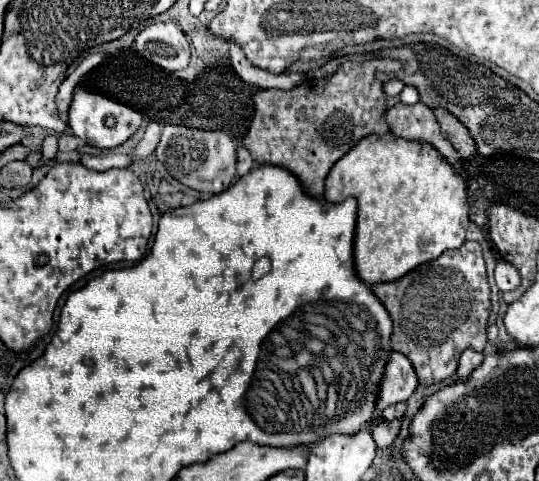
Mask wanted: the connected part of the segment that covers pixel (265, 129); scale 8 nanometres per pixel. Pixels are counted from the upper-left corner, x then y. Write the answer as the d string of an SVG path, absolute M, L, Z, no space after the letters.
M344 62L324 84L324 88L316 88L316 84L302 82L300 86L294 86L292 90L258 90L254 94L254 118L248 134L244 136L242 144L248 148L250 156L258 164L272 164L286 168L294 176L298 176L298 182L302 184L304 192L316 200L324 194L324 180L334 166L350 148L354 148L362 138L370 134L386 134L388 126L384 122L386 112L386 94L382 90L382 82L376 80L372 70L366 70L360 62Z

